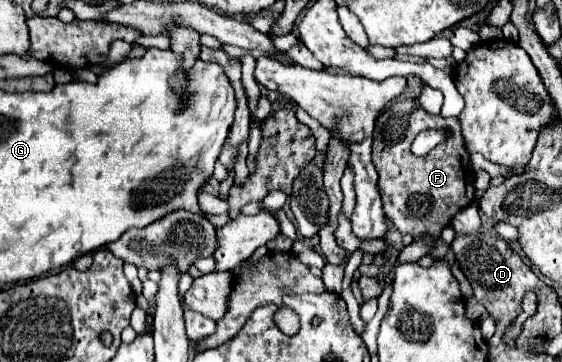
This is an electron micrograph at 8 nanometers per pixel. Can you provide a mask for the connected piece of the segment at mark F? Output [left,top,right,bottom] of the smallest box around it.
[373,97,475,239]

